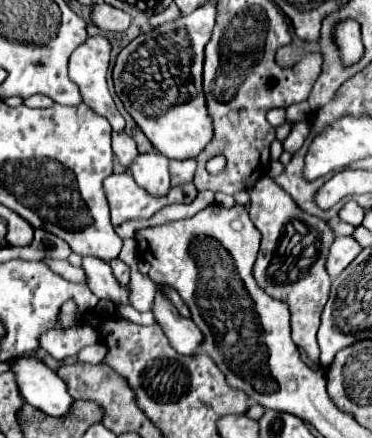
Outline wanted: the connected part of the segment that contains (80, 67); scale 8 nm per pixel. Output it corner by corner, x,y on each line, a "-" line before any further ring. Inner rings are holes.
103,35
89,37
81,47
77,47
73,51
73,55
69,59
69,79
79,85
81,95
83,95
83,103
87,103
99,115
103,115
111,123
115,133
121,133
123,127
125,127
125,119
117,111
117,107
113,103
113,97
111,97
109,89
107,89
107,79
105,79
107,67
109,67
109,53
111,53
111,45
109,45
107,37
103,37

